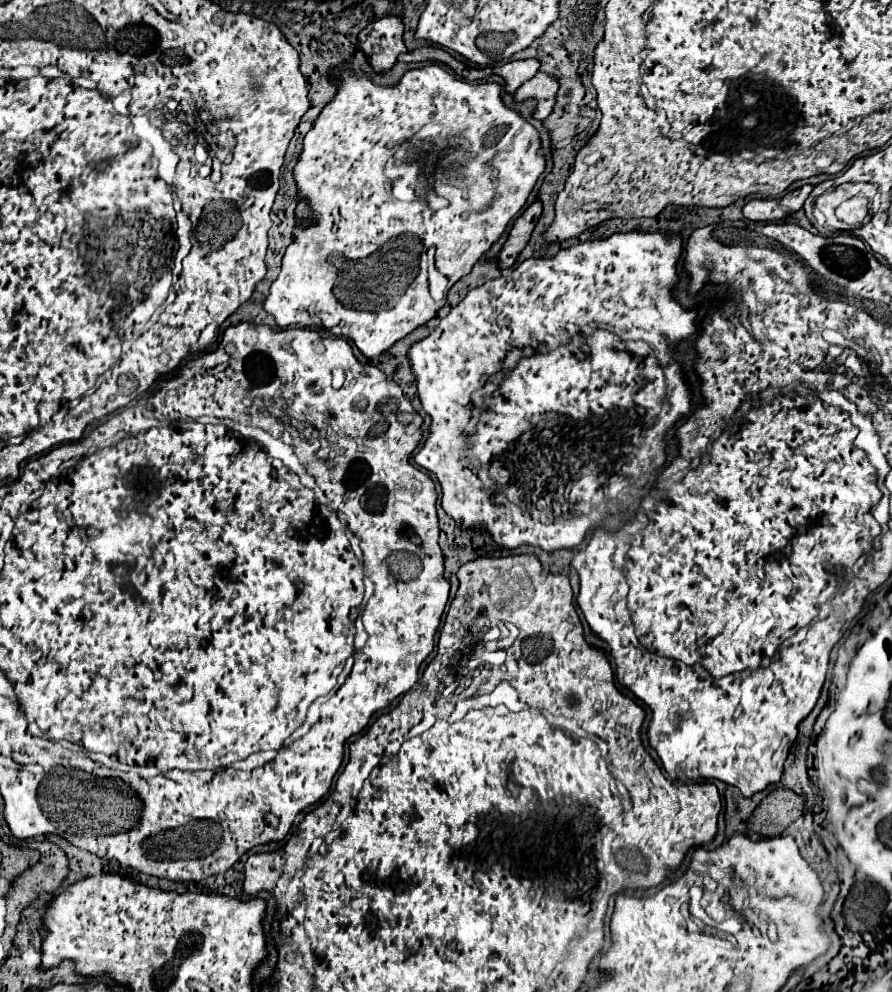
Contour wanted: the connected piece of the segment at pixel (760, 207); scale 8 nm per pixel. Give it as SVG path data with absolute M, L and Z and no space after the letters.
M801 186L797 190L787 192L783 198L767 198L767 200L751 200L743 206L743 216L751 222L773 222L783 220L789 214L797 212L807 196L811 194L813 186Z

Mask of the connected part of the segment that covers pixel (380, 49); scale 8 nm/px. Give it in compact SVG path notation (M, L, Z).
M385 16L359 32L359 48L375 72L393 68L399 54L407 52L403 44L403 22L397 16Z

